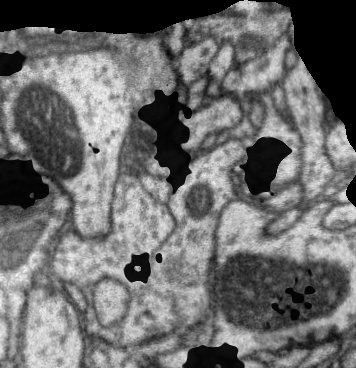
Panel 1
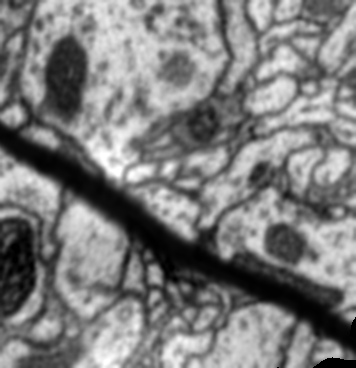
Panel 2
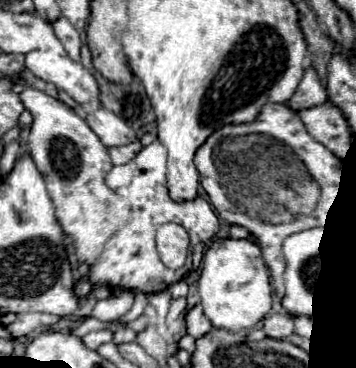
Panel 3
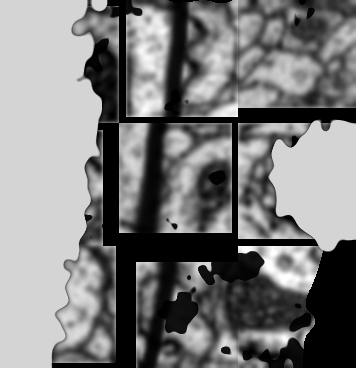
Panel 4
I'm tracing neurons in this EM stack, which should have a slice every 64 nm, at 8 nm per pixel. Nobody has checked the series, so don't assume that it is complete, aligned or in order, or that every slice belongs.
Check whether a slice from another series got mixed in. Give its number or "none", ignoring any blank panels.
none

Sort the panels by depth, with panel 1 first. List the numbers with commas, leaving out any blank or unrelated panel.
1, 3, 4, 2

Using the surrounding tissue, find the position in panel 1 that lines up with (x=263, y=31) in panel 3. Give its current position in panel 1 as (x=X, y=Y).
(x=38, y=89)

